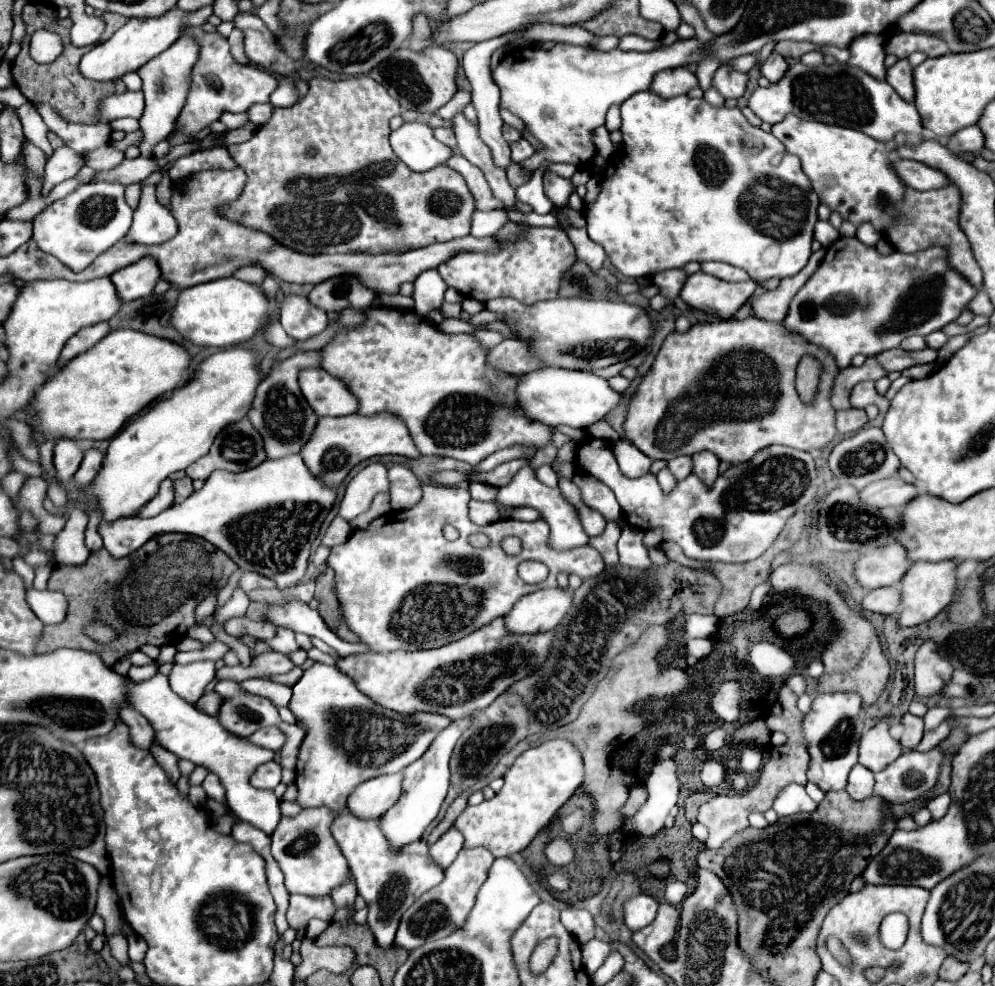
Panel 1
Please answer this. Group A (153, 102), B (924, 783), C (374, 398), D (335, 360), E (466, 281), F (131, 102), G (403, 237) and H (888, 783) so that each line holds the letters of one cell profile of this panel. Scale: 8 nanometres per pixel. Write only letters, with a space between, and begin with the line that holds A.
A
B H
C D
E
F
G

